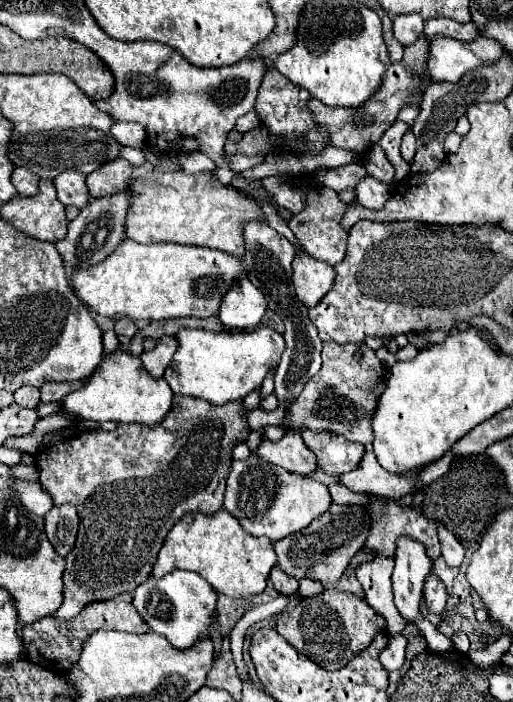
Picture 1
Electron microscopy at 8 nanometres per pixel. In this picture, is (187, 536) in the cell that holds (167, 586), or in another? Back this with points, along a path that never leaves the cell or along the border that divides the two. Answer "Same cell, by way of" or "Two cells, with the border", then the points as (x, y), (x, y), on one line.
Two cells, with the border (151, 576), (153, 578), (163, 578), (163, 576), (174, 572), (176, 569), (196, 572), (210, 584), (210, 587), (218, 595)

